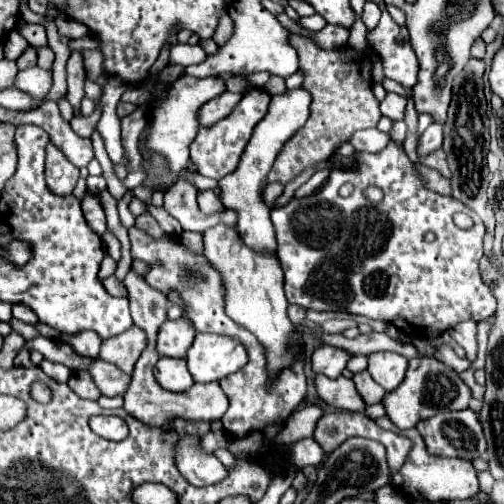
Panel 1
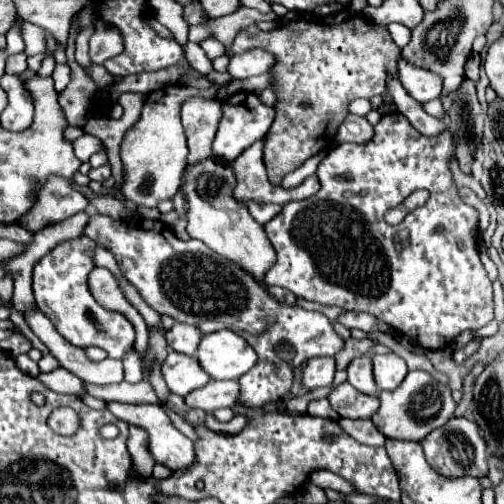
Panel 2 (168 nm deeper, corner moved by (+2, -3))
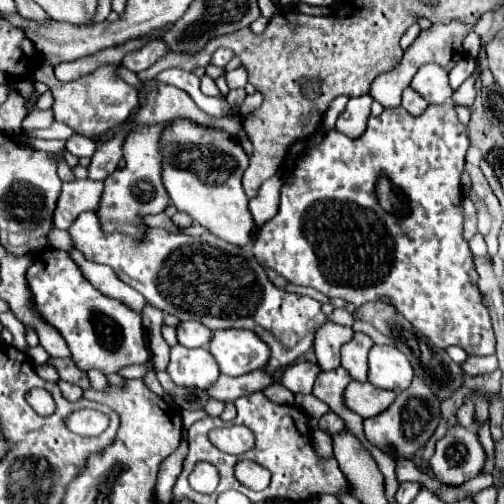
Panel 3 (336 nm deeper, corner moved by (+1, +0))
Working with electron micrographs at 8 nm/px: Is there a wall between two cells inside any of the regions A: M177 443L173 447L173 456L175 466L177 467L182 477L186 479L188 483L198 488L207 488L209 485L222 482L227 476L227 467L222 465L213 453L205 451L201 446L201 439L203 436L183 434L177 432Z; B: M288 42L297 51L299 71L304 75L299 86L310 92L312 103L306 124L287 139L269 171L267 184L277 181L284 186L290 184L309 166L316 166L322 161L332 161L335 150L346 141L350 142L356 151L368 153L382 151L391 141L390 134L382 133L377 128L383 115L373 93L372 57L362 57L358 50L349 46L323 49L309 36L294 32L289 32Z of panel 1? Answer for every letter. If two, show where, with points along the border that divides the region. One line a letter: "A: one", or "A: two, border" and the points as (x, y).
A: one
B: two, border (376, 128), (359, 129), (349, 138), (349, 141)

